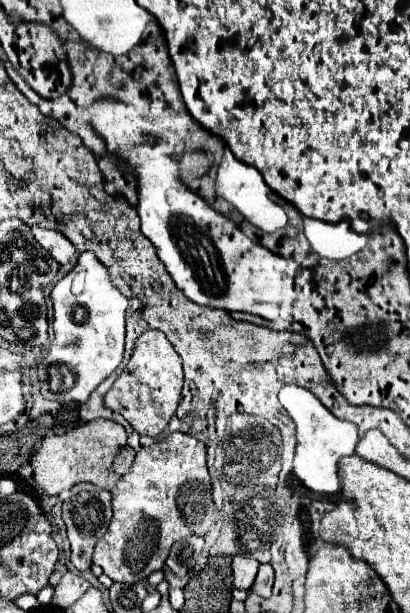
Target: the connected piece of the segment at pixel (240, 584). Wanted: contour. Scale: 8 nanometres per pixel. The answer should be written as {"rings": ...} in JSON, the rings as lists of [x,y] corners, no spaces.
{"rings":[[[243,554],[233,556],[233,584],[235,584],[235,588],[249,590],[255,582],[257,568],[259,568],[259,562],[255,558],[243,556]]]}

